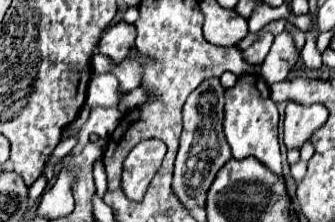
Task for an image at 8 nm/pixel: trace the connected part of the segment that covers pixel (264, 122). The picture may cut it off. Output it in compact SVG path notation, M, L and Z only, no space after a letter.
M245 73L237 79L237 85L233 89L225 91L223 131L231 147L233 159L245 159L253 155L263 165L267 165L273 173L281 175L281 149L279 149L277 125L279 125L279 111L277 105L271 101L269 87L261 75Z

